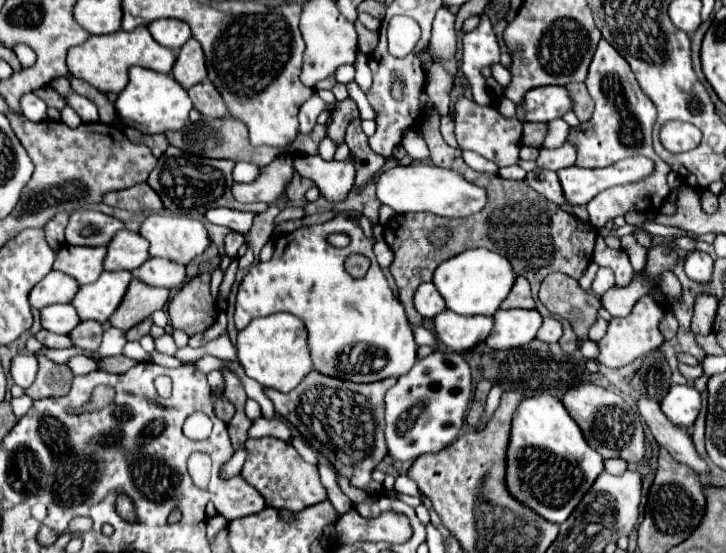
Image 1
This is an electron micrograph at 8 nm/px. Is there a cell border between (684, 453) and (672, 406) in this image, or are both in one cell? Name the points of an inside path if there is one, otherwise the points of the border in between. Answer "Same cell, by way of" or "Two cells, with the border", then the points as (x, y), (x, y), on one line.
Two cells, with the border (660, 402), (662, 412), (665, 413), (665, 415), (675, 425), (678, 425), (679, 427), (686, 428), (689, 430)

